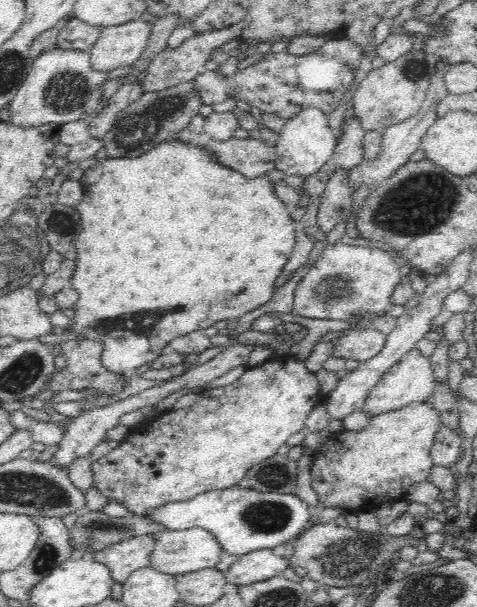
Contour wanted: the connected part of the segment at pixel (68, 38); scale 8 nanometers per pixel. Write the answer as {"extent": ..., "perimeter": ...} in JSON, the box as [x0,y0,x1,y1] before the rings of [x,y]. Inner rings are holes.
{"extent":[57,17,103,53],"perimeter":[[[74,17],[60,31],[57,48],[90,53],[96,41],[100,38],[103,29],[100,25],[89,25]]]}

